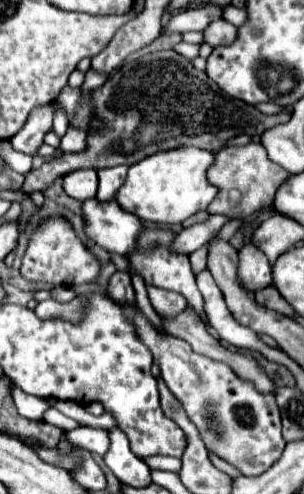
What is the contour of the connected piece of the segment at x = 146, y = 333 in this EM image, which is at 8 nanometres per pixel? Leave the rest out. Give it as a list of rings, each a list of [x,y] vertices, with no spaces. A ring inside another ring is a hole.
[[[132,306],[122,308],[124,314],[134,322],[142,342],[152,350],[154,362],[158,362],[162,370],[162,380],[180,400],[188,418],[198,428],[208,452],[232,464],[244,476],[258,476],[280,460],[286,442],[282,438],[280,410],[274,394],[260,394],[252,382],[236,376],[228,364],[196,354],[188,342],[162,336],[140,310]]]

